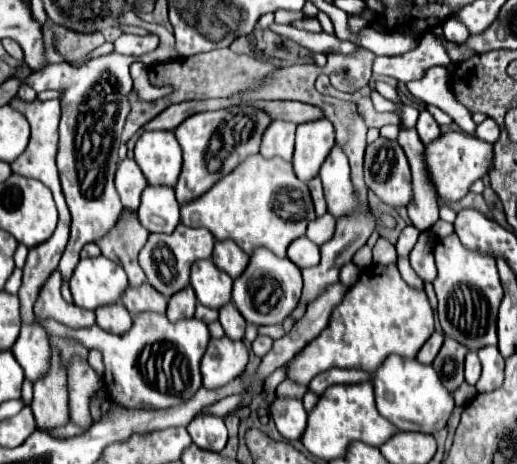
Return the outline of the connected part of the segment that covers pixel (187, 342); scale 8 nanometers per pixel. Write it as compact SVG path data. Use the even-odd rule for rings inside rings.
M141 313L133 319L133 327L125 335L111 335L97 325L71 331L63 329L63 325L55 325L55 321L47 321L45 327L63 337L81 341L87 349L97 349L105 361L105 387L109 389L111 399L125 407L139 409L145 403L155 405L155 409L177 407L187 403L201 387L199 363L211 341L209 329L203 321L189 319L171 323L165 315Z

